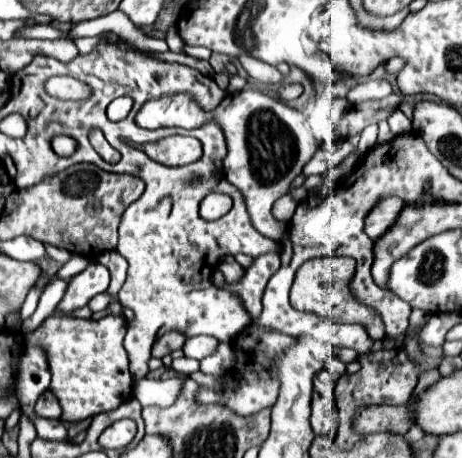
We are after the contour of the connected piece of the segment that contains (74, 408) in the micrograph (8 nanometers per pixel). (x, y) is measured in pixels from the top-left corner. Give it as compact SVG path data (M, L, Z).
M51 315L33 333L25 335L27 347L41 347L47 355L51 371L49 391L63 407L61 419L83 421L97 413L111 411L133 397L129 359L123 349L125 333L127 321L123 315L107 315L99 321Z

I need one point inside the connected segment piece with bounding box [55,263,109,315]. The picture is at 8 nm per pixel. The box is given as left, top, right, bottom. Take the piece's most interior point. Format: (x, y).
(95, 279)

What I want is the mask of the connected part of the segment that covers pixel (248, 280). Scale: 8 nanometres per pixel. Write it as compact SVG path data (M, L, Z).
M265 253L259 255L253 265L245 271L243 279L235 285L225 285L225 289L235 291L241 299L245 309L251 313L251 317L259 317L261 313L261 297L265 291L267 281L271 279L271 275L281 267L279 261L279 253Z

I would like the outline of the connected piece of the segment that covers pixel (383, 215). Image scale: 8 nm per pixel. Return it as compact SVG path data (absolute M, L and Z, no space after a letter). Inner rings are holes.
M389 195L387 199L379 199L379 203L369 211L367 219L365 219L365 231L371 239L381 237L391 223L397 219L399 211L403 207L403 199L399 199L397 195Z

